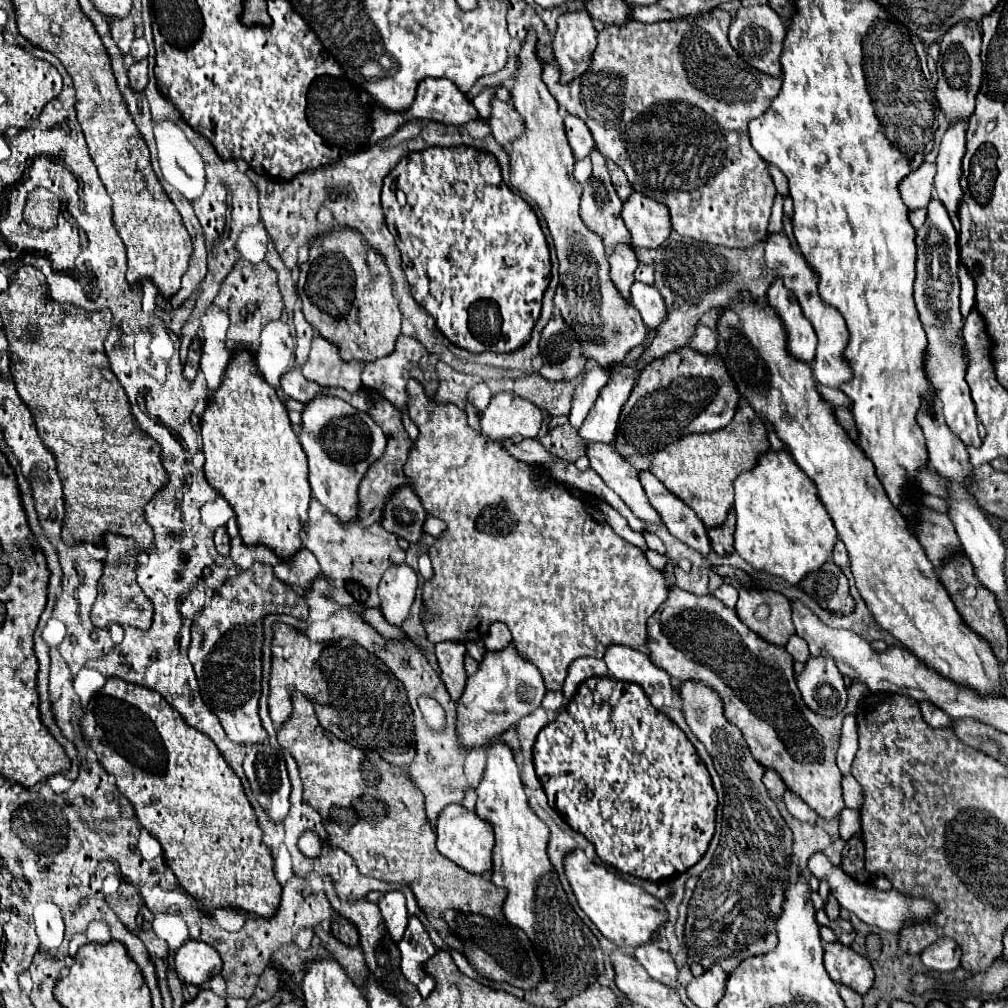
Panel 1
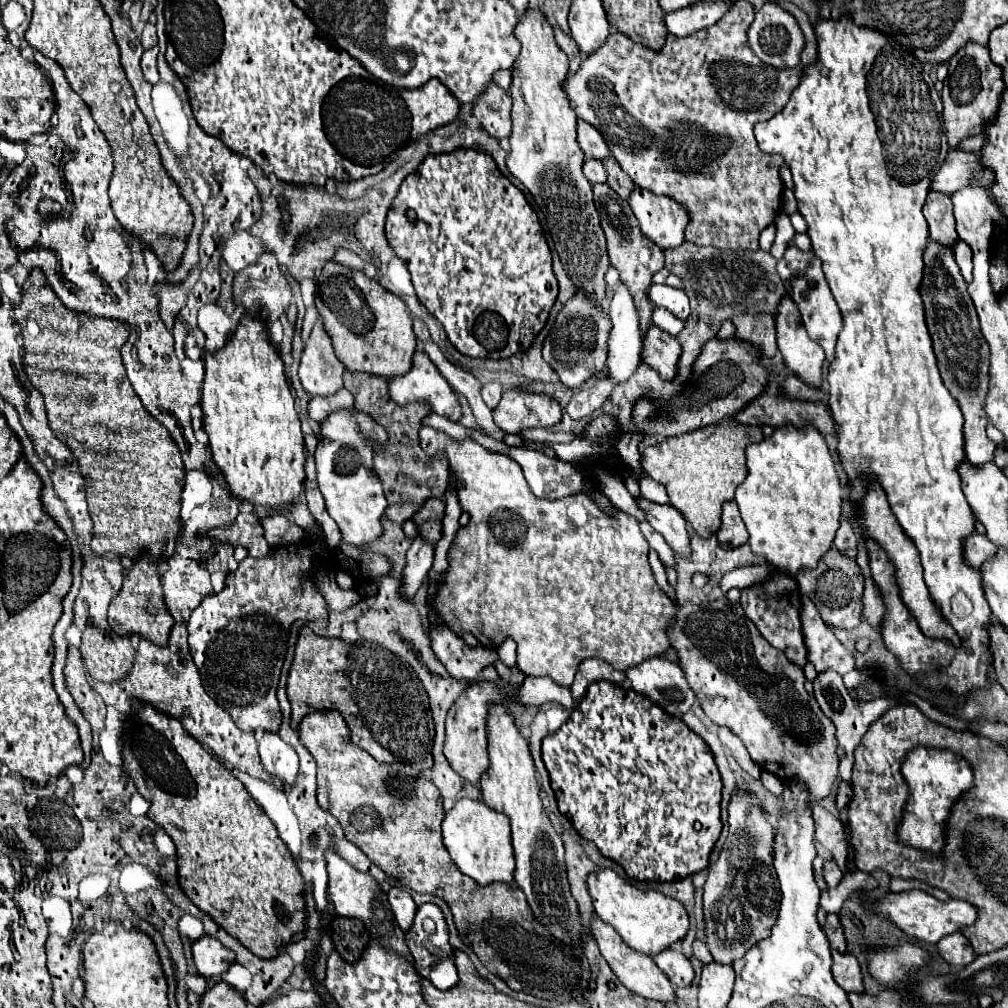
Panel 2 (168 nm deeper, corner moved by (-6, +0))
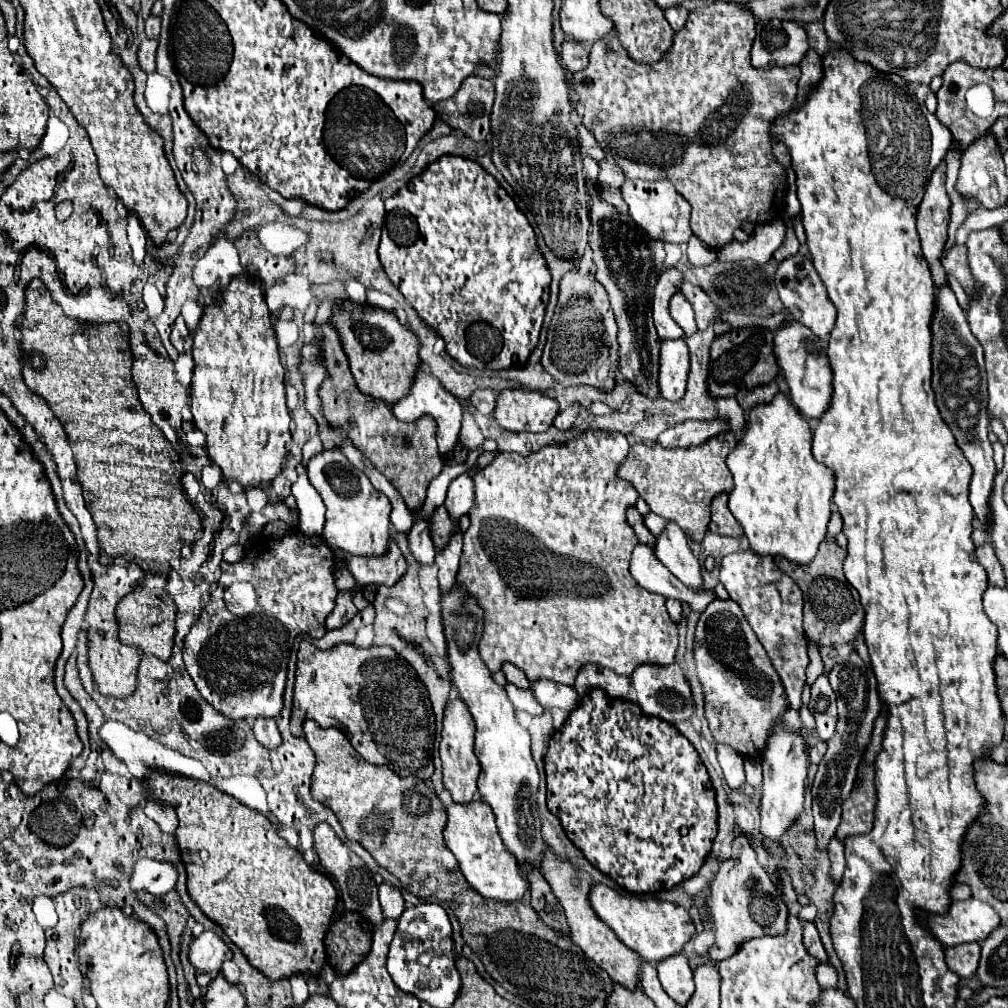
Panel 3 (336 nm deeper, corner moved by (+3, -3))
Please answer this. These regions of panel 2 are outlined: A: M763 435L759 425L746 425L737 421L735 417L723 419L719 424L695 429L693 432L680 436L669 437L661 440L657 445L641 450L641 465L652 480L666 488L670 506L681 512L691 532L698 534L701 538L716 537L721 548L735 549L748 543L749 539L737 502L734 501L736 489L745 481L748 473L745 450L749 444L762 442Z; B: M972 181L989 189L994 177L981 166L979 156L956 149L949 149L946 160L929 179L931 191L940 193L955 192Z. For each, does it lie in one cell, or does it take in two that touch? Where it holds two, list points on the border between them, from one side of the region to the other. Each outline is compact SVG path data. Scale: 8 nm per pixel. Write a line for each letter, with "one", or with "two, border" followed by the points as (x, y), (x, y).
A: two, border (733, 501), (727, 500), (721, 506), (721, 523), (715, 534), (716, 536)
B: one

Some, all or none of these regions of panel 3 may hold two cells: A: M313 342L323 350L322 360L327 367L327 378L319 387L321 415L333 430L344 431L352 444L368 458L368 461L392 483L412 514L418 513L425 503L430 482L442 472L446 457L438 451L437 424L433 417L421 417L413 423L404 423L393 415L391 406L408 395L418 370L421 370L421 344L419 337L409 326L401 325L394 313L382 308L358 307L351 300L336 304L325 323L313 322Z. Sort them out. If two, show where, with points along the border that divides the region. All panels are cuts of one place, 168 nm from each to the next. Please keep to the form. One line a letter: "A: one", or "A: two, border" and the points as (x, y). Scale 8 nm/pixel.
A: two, border (330, 319), (339, 335), (340, 345), (355, 385), (368, 396), (381, 400), (389, 407)

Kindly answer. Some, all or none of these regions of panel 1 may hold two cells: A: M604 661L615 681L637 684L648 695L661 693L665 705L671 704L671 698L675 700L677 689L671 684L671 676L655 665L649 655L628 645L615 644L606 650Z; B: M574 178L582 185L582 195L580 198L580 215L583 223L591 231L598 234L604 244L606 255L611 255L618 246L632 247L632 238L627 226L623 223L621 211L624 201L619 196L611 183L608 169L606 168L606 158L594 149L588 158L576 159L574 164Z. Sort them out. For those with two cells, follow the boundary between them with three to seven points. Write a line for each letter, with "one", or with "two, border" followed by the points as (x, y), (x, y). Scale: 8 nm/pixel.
A: one
B: two, border (588, 157), (591, 163), (591, 174), (582, 185)

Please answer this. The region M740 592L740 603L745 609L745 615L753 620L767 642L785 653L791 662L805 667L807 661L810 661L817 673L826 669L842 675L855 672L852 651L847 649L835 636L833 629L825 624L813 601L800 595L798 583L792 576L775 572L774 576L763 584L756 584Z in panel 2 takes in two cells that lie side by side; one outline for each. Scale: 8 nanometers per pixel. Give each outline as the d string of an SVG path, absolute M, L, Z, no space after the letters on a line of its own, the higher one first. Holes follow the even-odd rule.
M775 572L774 576L763 584L756 584L740 592L740 603L745 609L745 615L753 620L767 642L785 653L785 656L788 656L794 664L805 667L808 659L800 621L802 595L800 595L796 579L781 572Z
M802 595L800 621L807 648L807 659L815 666L817 673L826 669L842 675L855 672L856 665L852 651L838 640L833 629L827 626L818 614L817 606L805 595Z

